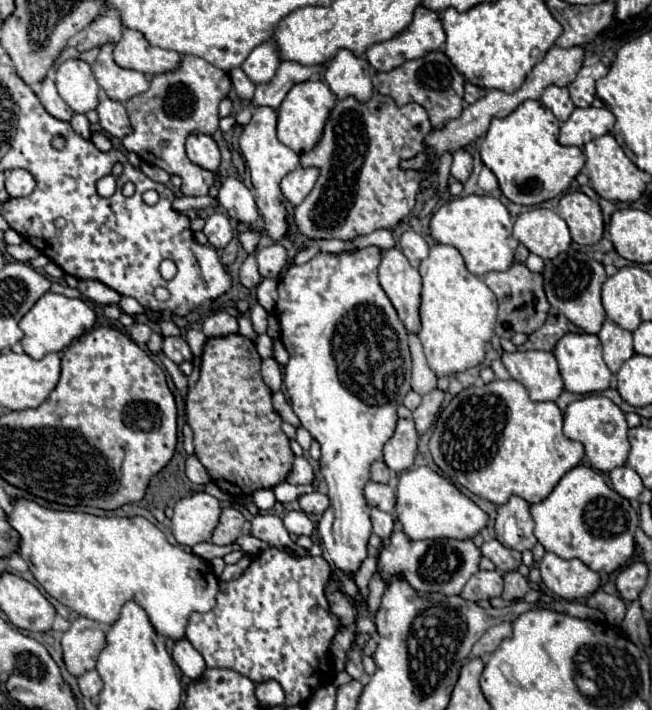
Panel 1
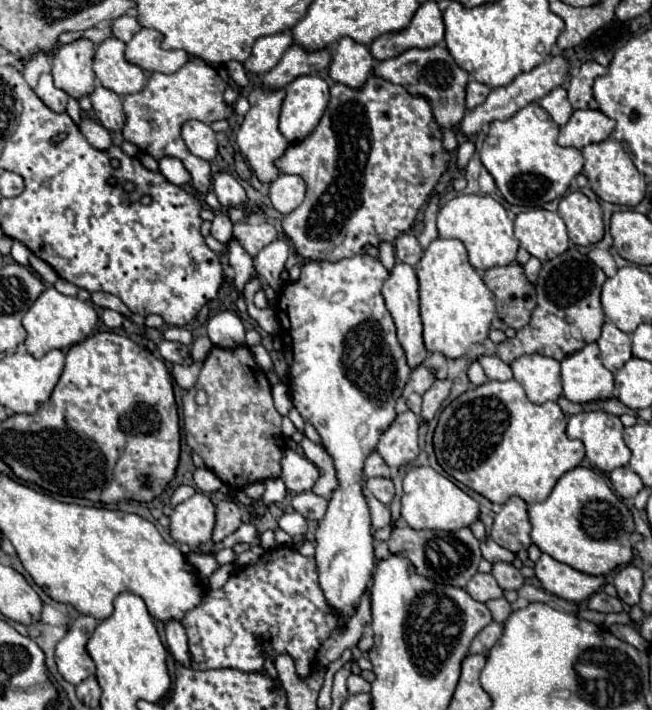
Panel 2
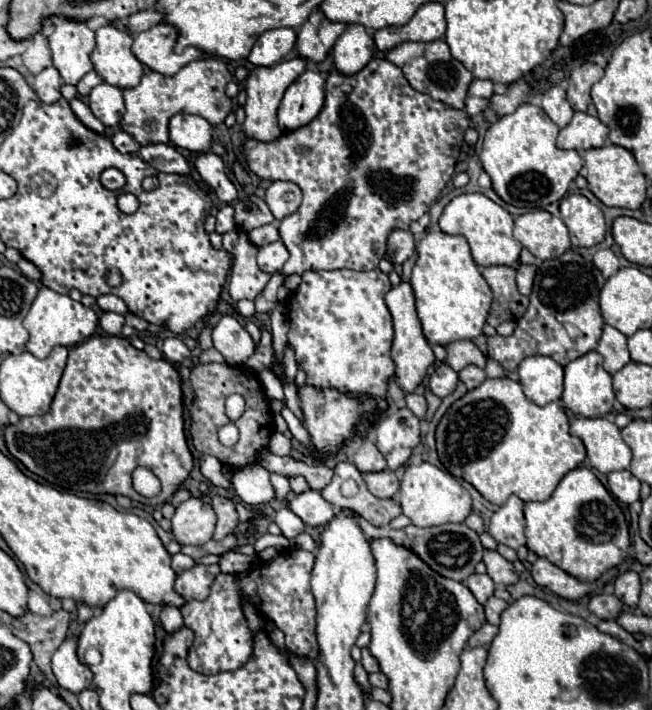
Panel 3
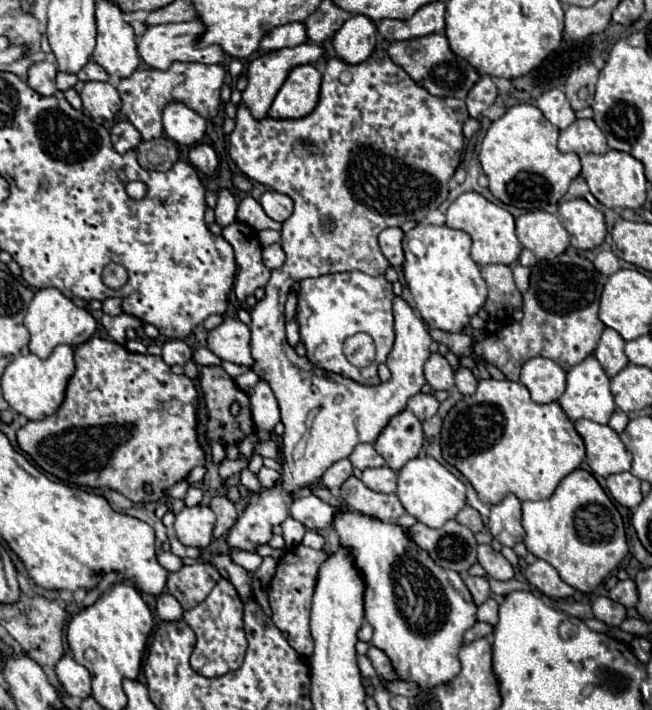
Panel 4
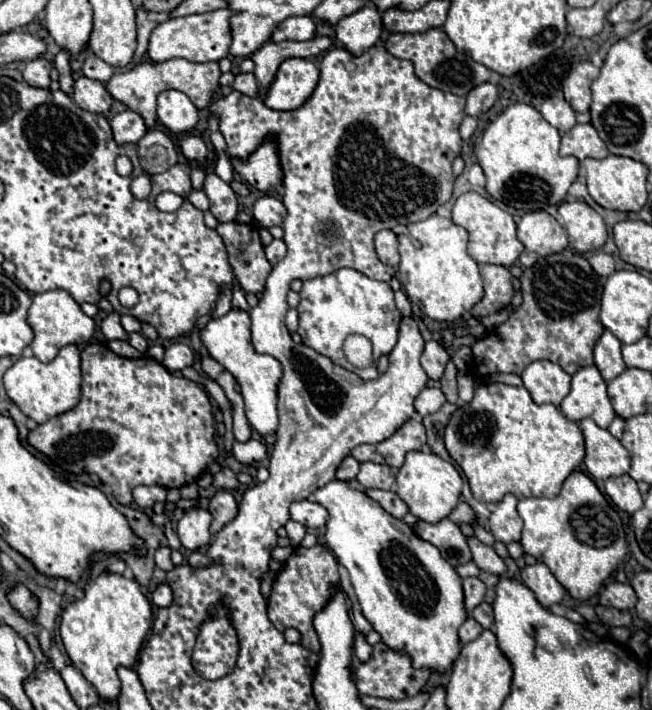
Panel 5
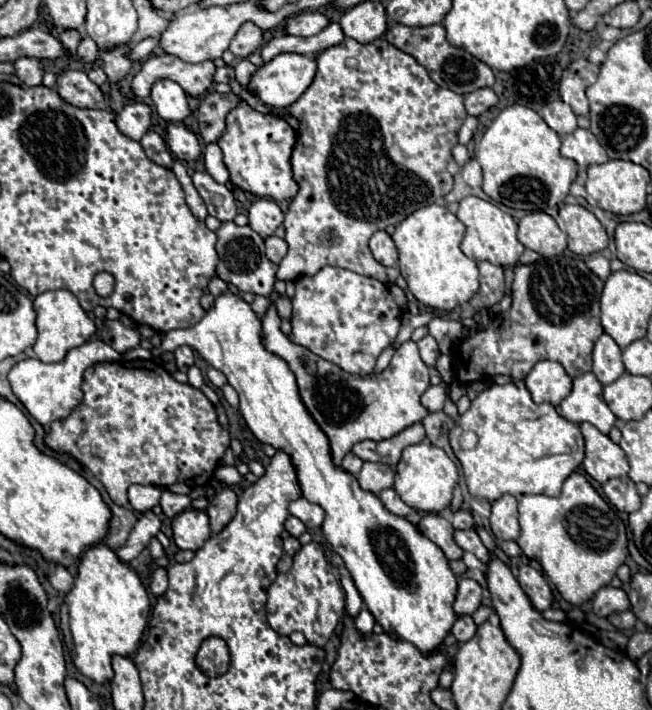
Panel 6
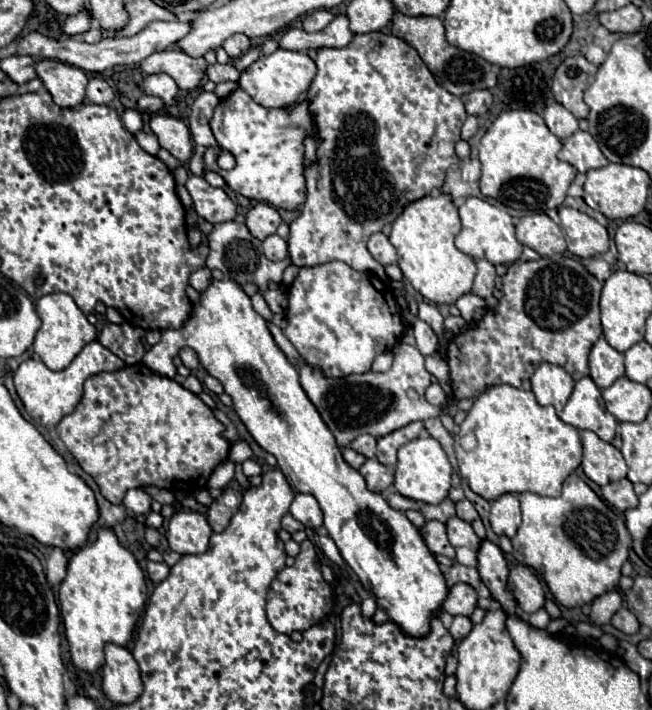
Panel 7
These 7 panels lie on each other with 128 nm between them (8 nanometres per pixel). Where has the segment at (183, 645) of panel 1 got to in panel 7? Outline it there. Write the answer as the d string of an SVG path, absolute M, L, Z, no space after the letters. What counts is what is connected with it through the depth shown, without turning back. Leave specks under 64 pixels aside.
M148 562L148 576L154 584L160 584L170 572L170 566L166 562Z

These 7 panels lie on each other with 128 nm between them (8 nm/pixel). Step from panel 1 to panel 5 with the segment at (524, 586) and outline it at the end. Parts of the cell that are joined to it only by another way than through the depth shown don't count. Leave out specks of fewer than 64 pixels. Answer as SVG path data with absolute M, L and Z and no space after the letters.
M470 538L468 544L470 544L470 550L472 550L474 562L478 564L480 570L490 572L490 574L496 574L496 576L504 576L504 574L506 574L506 564L504 564L504 560L494 552L494 548L482 544L478 538Z

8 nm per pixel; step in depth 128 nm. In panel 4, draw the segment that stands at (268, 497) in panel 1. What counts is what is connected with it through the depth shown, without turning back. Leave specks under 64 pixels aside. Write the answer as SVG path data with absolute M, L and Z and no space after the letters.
M266 466L260 468L258 478L260 478L260 482L262 482L264 488L274 488L274 486L280 484L280 480L282 480L282 476L280 476L276 470L270 470L270 468L266 468Z

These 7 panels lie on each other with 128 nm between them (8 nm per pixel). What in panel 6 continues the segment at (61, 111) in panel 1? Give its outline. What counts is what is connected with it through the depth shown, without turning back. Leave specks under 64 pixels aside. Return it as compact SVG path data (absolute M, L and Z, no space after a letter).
M18 58L14 62L14 68L16 68L16 74L18 78L26 84L26 86L40 86L42 84L42 76L44 76L44 66L40 60L36 58Z

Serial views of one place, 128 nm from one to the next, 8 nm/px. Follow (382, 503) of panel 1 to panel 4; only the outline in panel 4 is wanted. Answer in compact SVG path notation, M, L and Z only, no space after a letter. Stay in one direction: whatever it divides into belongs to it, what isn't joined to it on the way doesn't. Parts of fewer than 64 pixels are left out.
M382 466L382 468L368 468L362 472L360 480L374 492L380 492L380 494L392 494L396 492L396 480L398 480L398 474L388 468L388 466Z

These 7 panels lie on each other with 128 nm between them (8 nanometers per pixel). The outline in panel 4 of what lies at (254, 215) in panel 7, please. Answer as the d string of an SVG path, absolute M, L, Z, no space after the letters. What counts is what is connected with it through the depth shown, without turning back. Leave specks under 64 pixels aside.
M276 190L264 192L262 198L260 198L260 204L262 204L264 212L276 222L284 222L294 210L292 198L288 194L282 194L282 192L276 192Z

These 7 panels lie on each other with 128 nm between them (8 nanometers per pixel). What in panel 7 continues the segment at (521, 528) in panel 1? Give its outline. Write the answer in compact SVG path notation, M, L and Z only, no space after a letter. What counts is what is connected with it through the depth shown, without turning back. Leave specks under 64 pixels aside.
M504 494L492 502L490 526L498 536L514 538L520 526L520 502L514 494Z

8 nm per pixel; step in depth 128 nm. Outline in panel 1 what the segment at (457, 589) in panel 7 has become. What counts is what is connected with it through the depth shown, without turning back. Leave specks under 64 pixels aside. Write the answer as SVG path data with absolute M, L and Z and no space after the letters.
M480 570L468 580L468 584L460 592L460 596L464 600L472 600L472 602L490 600L490 598L502 594L502 584L504 584L504 580L498 570L492 570L492 572Z

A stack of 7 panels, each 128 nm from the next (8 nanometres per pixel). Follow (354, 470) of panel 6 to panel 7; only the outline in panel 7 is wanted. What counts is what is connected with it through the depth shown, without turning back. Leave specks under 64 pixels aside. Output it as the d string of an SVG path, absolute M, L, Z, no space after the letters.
M344 448L344 450L342 450L342 456L344 456L344 460L346 460L354 470L358 470L358 468L366 462L366 458L364 458L362 454L354 452L352 448Z

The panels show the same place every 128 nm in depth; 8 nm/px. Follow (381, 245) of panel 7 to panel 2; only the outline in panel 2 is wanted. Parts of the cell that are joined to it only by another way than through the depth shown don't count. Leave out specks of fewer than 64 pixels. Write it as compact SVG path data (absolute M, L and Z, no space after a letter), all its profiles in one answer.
M400 234L396 238L394 246L396 246L396 258L398 260L402 260L402 262L406 262L410 266L414 266L416 262L420 262L422 248L420 248L420 244L418 244L418 240L416 240L414 234Z

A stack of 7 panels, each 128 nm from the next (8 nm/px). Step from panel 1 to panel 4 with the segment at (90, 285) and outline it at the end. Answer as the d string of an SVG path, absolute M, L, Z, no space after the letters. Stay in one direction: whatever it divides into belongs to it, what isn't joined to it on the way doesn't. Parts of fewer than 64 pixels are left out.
M106 298L106 300L102 302L102 312L110 314L110 316L122 314L122 300L120 300L120 298Z

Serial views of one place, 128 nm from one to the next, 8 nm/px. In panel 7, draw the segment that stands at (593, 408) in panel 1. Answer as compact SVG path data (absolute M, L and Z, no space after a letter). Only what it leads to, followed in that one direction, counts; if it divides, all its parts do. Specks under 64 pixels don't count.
M580 430L580 438L584 446L582 470L592 482L604 486L626 476L628 466L618 448L614 448L610 442L600 440L592 430Z

